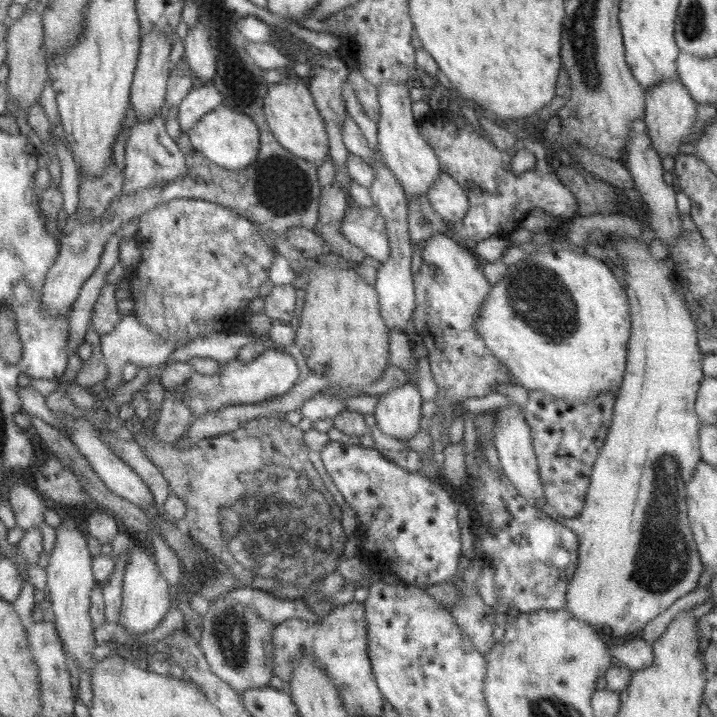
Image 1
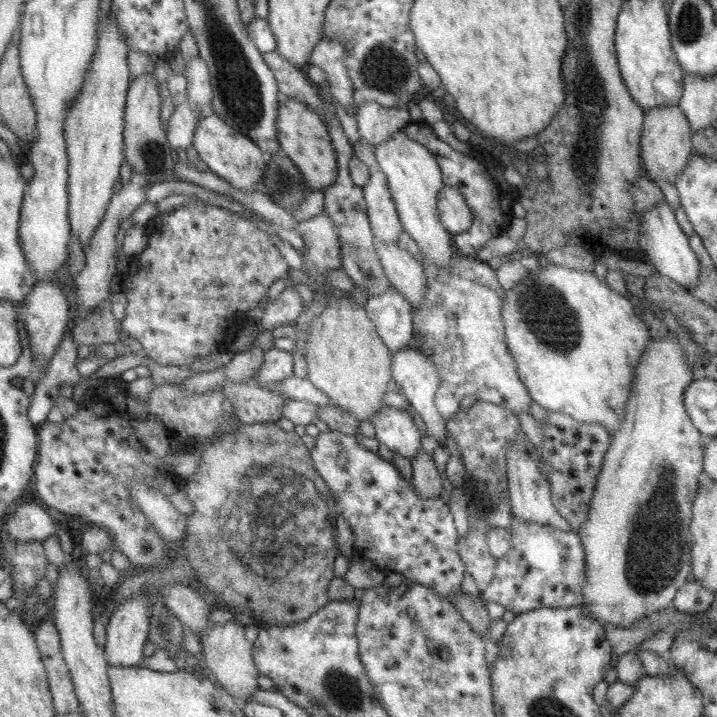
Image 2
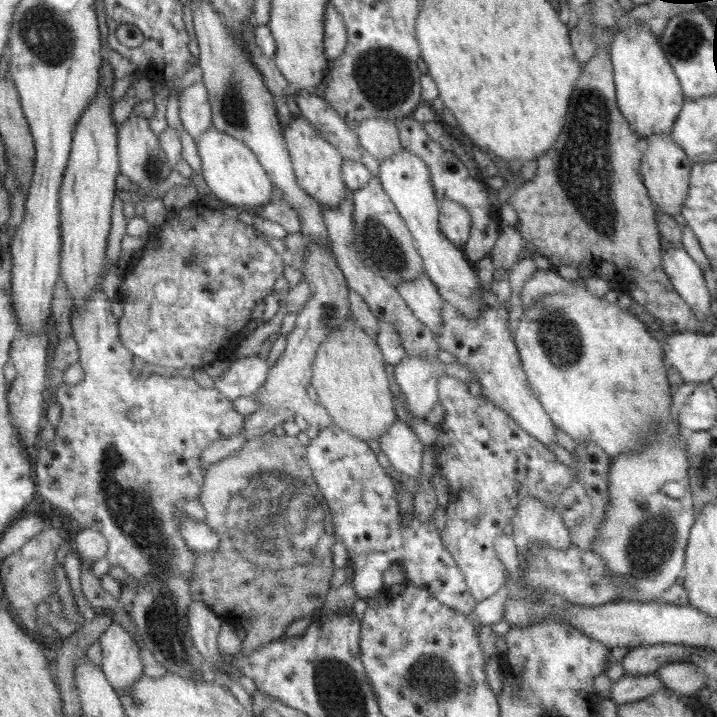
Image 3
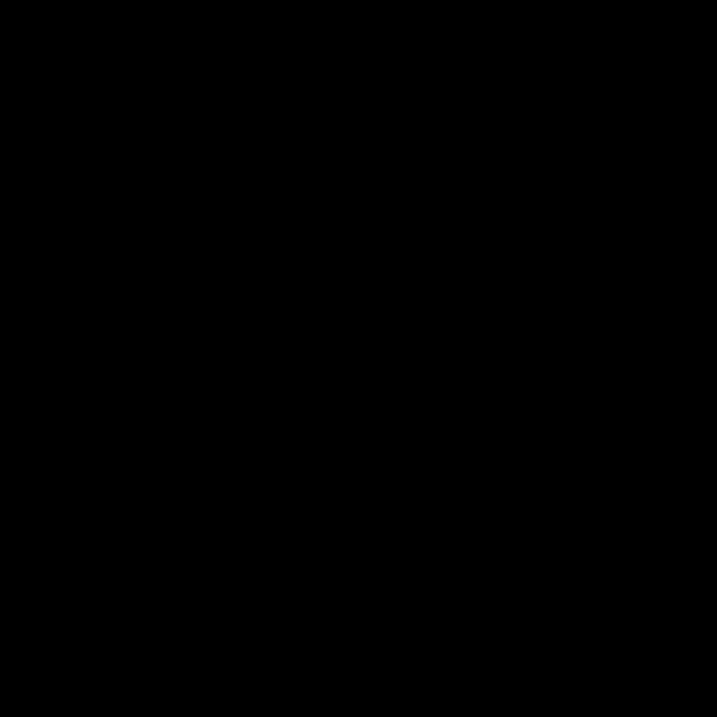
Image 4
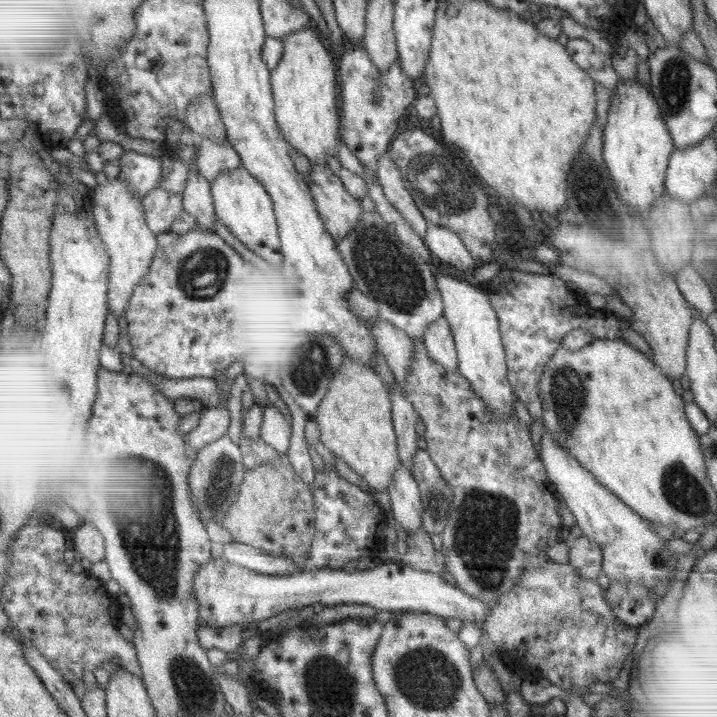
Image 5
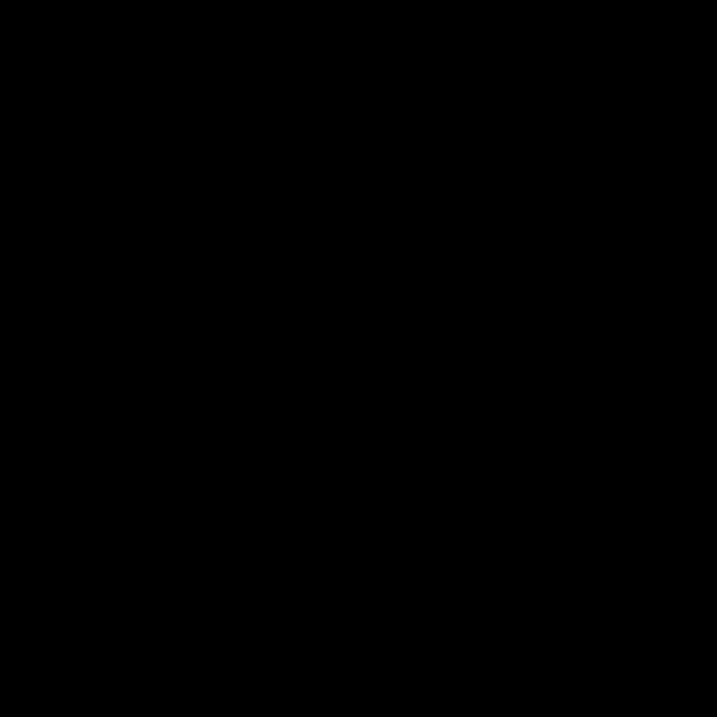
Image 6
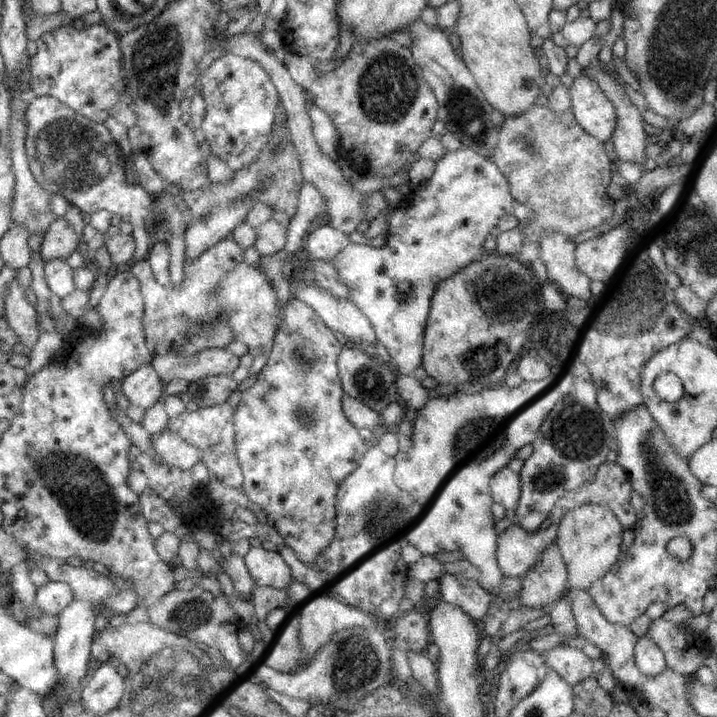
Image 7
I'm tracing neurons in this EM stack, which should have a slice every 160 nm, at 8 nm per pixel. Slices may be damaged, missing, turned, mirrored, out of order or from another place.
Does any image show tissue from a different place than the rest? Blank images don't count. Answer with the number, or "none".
7

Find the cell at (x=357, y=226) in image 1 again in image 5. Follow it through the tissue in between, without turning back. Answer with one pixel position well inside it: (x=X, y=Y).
(x=438, y=339)

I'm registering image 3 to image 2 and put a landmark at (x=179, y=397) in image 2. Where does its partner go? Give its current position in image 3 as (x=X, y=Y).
(x=179, y=397)

